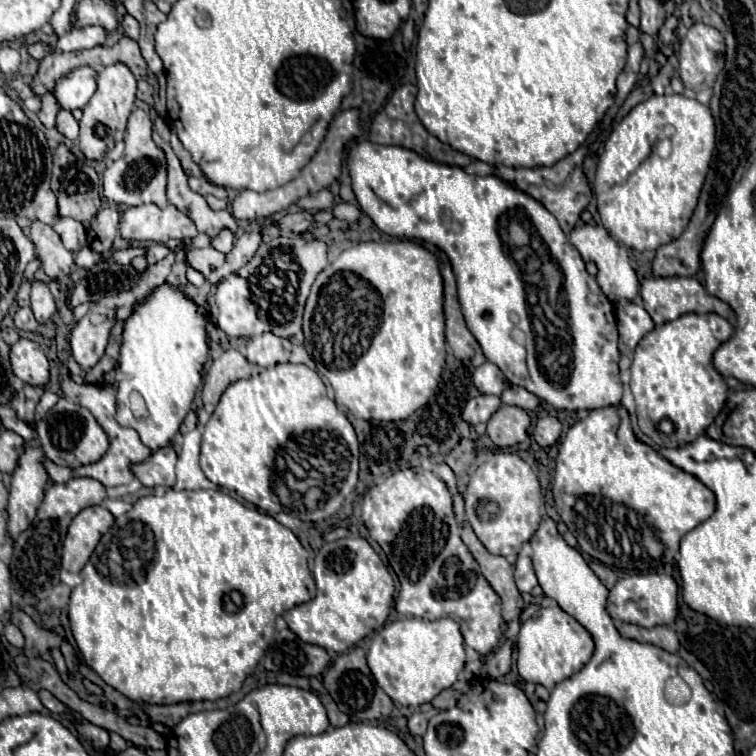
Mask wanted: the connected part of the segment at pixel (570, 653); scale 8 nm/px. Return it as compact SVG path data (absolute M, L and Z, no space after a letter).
M560 606L542 608L534 618L526 620L518 632L518 672L522 680L542 684L552 690L560 680L576 674L592 656L592 636Z

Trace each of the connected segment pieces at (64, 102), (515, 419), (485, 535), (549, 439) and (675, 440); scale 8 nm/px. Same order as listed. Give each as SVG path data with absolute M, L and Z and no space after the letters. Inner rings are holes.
M84 66L58 78L56 86L52 88L52 94L62 110L72 112L76 108L84 108L86 102L92 98L94 90L96 90L96 72Z
M500 406L488 420L488 436L496 446L514 446L528 436L528 426L530 416L522 408Z
M494 452L468 480L464 492L466 518L486 546L488 552L500 556L516 556L524 542L532 538L545 513L545 504L540 482L532 468L512 452Z
M544 416L544 418L540 418L540 420L536 422L536 426L534 426L534 440L536 440L542 448L548 448L548 446L552 446L552 444L558 442L560 432L562 432L560 422L558 422L556 418L552 418L552 416Z
M684 314L672 322L666 322L662 326L656 326L652 332L648 332L640 344L634 350L632 366L630 366L630 390L634 394L636 402L636 418L638 428L658 446L674 448L674 446L686 446L688 440L696 440L704 434L704 430L712 424L720 408L726 400L726 382L724 378L714 370L712 366L712 354L716 348L726 342L732 336L734 328L728 320L720 318L718 314ZM662 418L668 418L674 422L674 434L666 436L658 430L658 422Z

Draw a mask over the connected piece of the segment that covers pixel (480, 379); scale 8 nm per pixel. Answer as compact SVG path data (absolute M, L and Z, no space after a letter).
M484 362L482 366L478 366L472 374L472 380L482 394L496 394L498 396L508 386L508 380L500 372L500 368L496 368L496 364L492 364L492 362Z

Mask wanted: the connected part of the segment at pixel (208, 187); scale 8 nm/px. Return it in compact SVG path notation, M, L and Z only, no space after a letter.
M204 176L192 178L192 180L190 180L190 186L192 186L194 190L198 190L200 194L212 194L220 199L227 198L227 191L224 190L223 187L210 183L211 182L208 182Z

